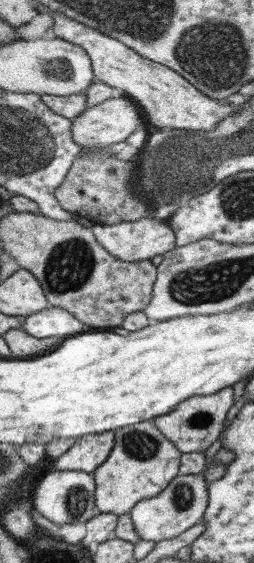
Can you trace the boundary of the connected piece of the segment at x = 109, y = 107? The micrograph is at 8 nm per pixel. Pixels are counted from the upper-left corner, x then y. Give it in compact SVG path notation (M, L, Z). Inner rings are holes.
M120 96L87 107L79 116L71 119L70 133L72 141L81 148L103 148L124 141L130 133L141 126L140 113L136 111L132 100Z

